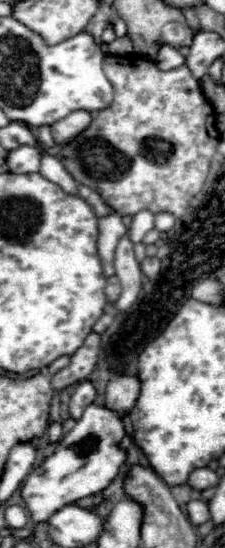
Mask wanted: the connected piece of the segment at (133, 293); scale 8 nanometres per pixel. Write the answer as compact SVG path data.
M127 234L119 240L115 250L115 274L123 286L123 294L115 302L115 306L119 312L123 312L135 302L137 294L141 292L141 270L133 254L133 242Z

